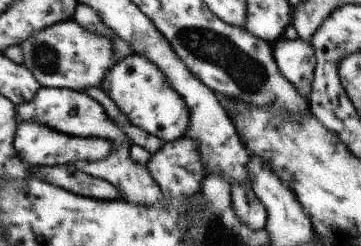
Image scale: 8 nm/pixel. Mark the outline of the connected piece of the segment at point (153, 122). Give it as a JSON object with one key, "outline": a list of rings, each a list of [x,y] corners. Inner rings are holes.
{"outline":[[[127,55],[113,63],[105,72],[100,88],[131,124],[165,142],[181,138],[188,125],[189,112],[182,98],[168,85],[163,73],[144,56]]]}

